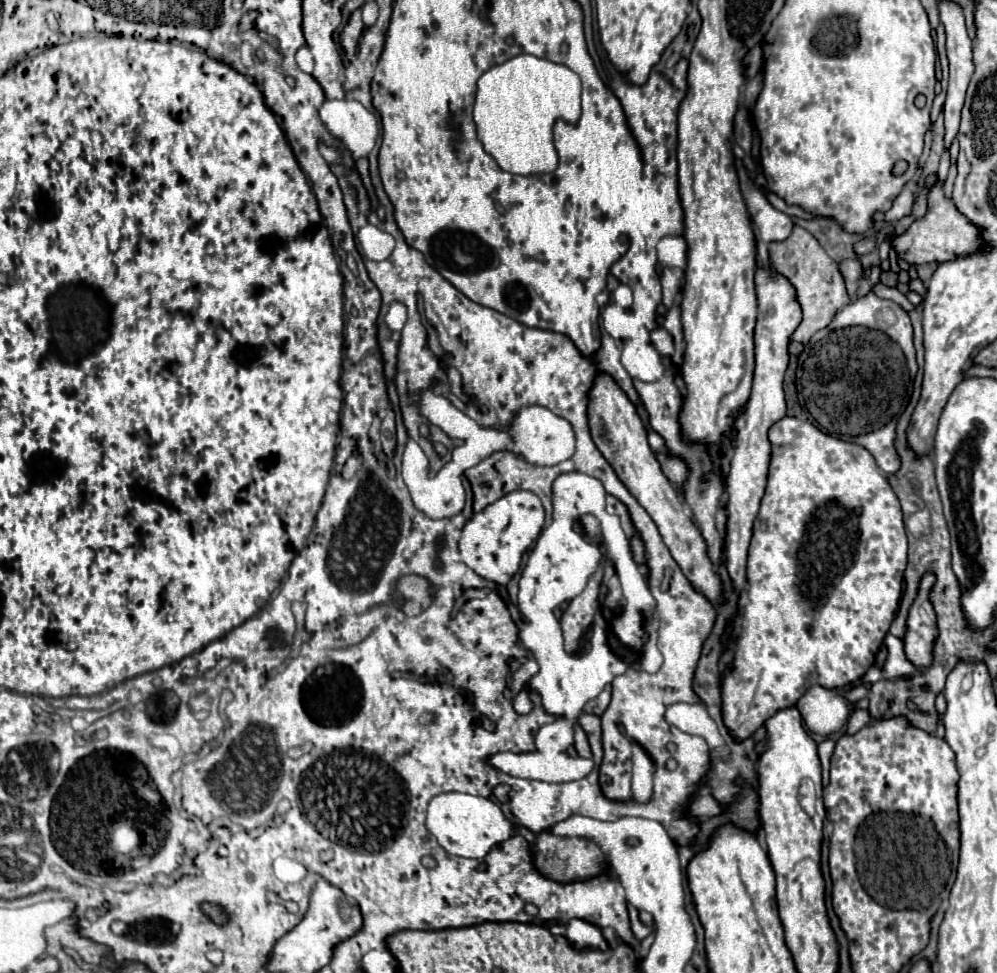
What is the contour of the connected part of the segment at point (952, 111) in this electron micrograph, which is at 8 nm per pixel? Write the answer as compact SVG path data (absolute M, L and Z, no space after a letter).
M941 3L939 13L941 13L941 23L945 25L945 33L947 33L947 57L949 57L949 87L947 87L945 107L943 107L943 115L945 115L945 139L943 141L945 141L945 147L951 147L959 131L959 119L961 119L959 115L961 115L965 91L967 91L967 85L969 85L969 79L975 67L973 67L973 55L971 55L971 39L965 31L965 19L963 19L961 7L955 3Z

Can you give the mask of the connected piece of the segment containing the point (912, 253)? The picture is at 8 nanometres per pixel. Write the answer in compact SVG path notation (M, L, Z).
M941 185L933 187L925 215L915 219L905 233L891 237L891 247L895 249L895 253L911 265L913 263L921 265L921 263L929 263L929 261L943 263L957 255L967 255L967 253L975 251L979 245L981 245L981 239L979 239L977 229L969 223L969 219L965 219L965 215L961 215L957 211L957 207L951 201L947 201L943 197Z

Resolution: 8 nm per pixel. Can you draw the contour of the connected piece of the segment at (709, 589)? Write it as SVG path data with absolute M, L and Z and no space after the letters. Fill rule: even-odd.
M597 373L593 387L589 389L587 415L589 415L589 431L591 431L593 443L597 445L601 455L607 459L607 463L613 467L617 477L625 483L629 493L651 515L651 519L659 527L659 533L665 545L669 547L673 559L683 569L685 577L711 603L721 603L721 581L717 573L713 571L713 565L705 553L705 541L699 529L695 527L695 523L691 521L673 483L665 477L661 463L657 461L657 455L649 447L647 427L637 411L637 405L627 397L627 393L617 385L617 381L609 373Z

